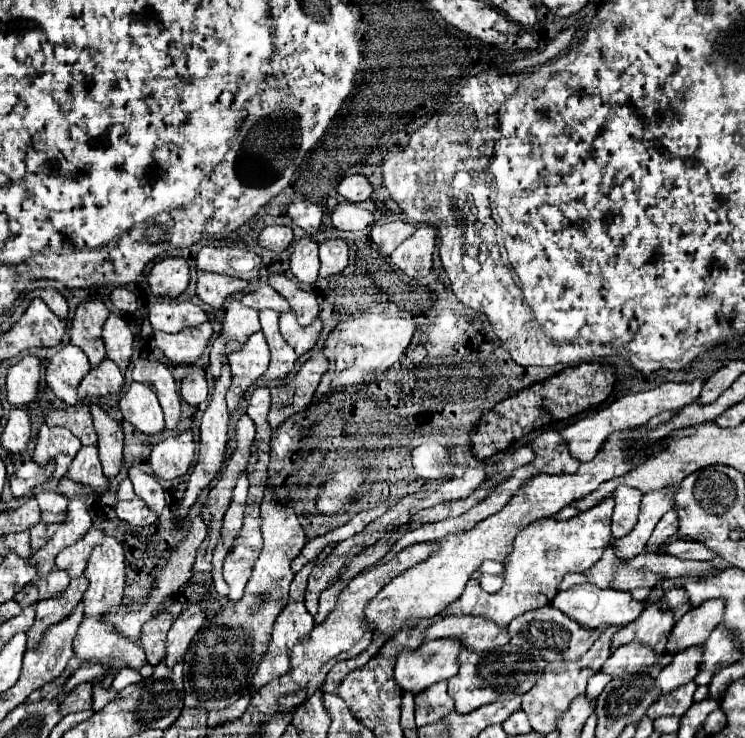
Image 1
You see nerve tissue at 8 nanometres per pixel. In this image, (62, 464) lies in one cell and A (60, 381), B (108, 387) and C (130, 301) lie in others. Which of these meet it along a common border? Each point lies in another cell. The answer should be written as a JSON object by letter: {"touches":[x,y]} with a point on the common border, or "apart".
{"A":"apart","B":"apart","C":"apart"}

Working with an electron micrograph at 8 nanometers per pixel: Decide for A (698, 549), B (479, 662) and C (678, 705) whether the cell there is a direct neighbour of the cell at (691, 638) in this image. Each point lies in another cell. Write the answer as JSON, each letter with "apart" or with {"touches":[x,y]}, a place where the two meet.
{"A":"apart","B":"apart","C":"apart"}

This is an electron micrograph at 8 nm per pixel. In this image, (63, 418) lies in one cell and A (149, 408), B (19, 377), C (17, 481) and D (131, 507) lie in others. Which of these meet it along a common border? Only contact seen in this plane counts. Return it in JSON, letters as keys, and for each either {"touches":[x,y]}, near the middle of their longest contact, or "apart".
{"A":"apart","B":"apart","C":"apart","D":"apart"}

